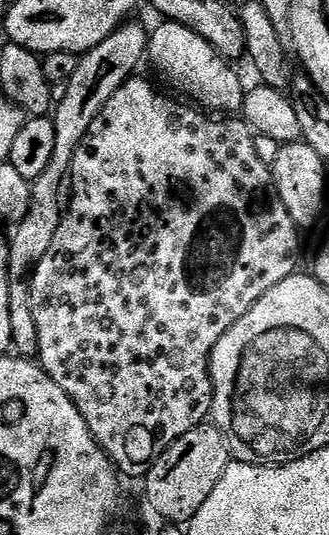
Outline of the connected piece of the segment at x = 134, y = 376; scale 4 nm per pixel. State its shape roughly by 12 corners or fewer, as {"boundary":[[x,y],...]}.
{"boundary":[[132,76],[71,161],[38,365],[124,475],[296,273],[246,121]]}

